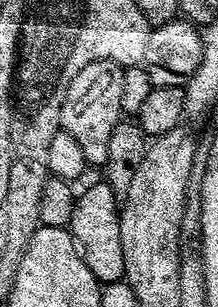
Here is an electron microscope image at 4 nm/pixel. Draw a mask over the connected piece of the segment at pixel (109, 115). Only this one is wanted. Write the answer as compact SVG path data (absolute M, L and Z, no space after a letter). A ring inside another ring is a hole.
M93 61L84 66L80 75L72 79L68 91L64 95L64 103L60 107L58 123L60 128L68 131L72 139L84 151L87 166L105 166L108 159L108 142L112 139L112 127L123 120L124 114L120 107L120 90L124 79L123 66L111 61Z

